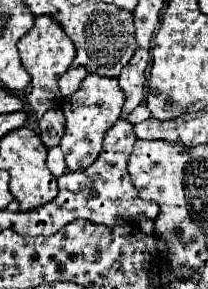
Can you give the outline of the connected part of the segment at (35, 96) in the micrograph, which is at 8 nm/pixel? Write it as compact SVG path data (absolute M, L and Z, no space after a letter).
M36 17L34 27L24 35L24 39L20 39L18 51L20 51L20 59L22 59L24 69L32 77L30 85L24 91L26 101L32 107L32 111L36 113L36 117L42 119L44 113L58 107L58 103L62 99L60 89L58 89L58 77L72 67L72 61L76 57L76 49L58 21L54 21L50 17Z

